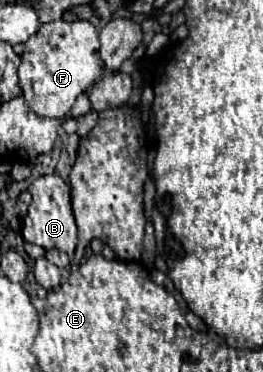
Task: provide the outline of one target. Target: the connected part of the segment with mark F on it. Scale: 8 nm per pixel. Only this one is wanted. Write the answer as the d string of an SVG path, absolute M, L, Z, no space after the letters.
M51 21L47 25L41 27L41 31L37 35L33 35L27 43L25 43L25 53L21 55L21 67L19 67L19 81L21 81L21 89L23 89L23 97L27 101L27 105L31 107L31 111L35 111L41 117L65 117L77 95L89 91L89 87L103 75L103 61L99 57L99 37L97 37L97 29L89 23L89 21Z

